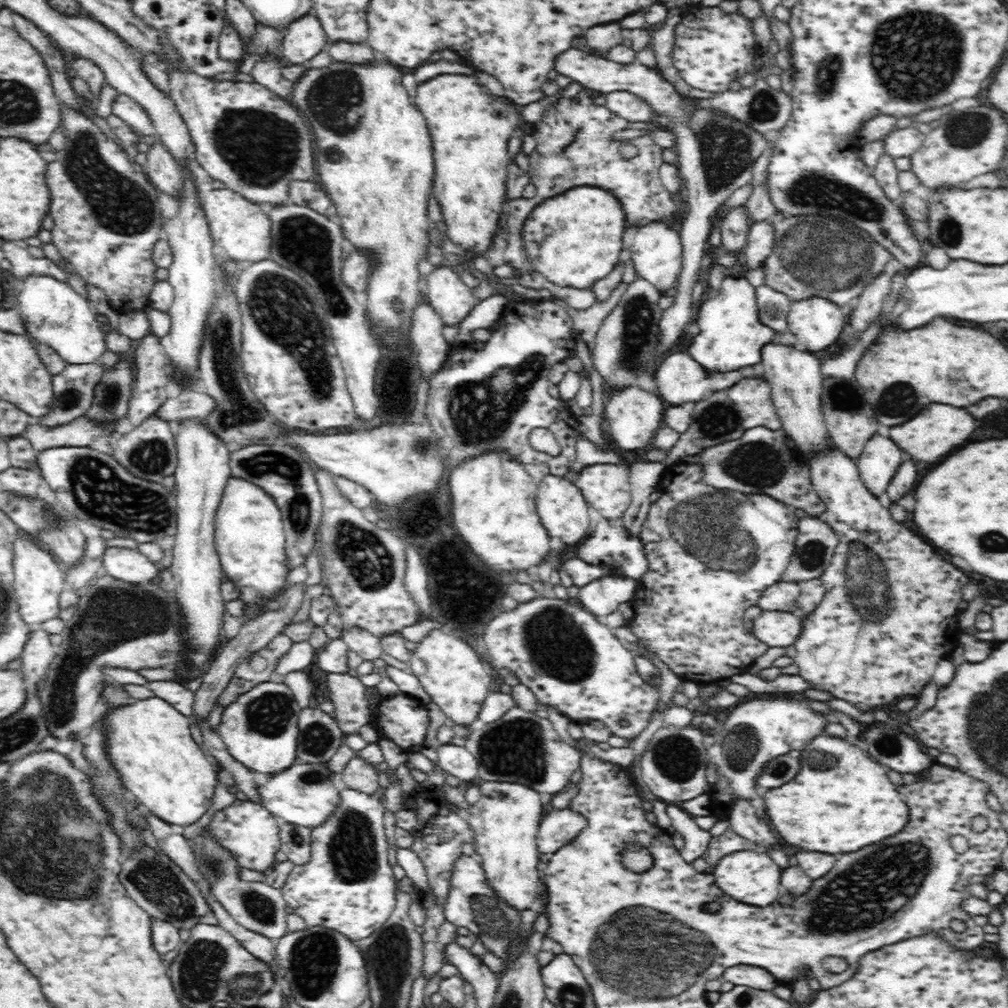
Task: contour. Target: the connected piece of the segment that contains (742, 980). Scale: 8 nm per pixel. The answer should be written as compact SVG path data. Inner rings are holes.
M750 964L728 966L721 975L724 981L733 985L751 986L751 988L762 991L772 992L780 984L768 970Z

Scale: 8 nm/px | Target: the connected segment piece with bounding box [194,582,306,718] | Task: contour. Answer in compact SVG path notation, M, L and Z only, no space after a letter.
M297 582L289 586L284 594L276 598L277 604L281 605L280 609L277 607L270 612L266 612L264 616L258 615L249 621L242 624L238 635L233 640L228 642L228 645L218 650L218 654L214 656L210 665L202 673L200 688L194 693L195 698L195 714L199 718L206 718L214 703L219 700L219 696L224 692L230 679L233 678L237 666L244 662L249 656L252 656L256 651L268 648L272 642L279 636L283 637L283 630L285 626L290 623L292 616L298 612L300 604L305 601L304 592L306 586L304 582Z

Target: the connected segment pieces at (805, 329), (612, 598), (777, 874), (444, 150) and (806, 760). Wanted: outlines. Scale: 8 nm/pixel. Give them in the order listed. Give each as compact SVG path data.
M814 296L794 301L788 312L788 326L796 335L799 347L810 352L824 350L842 334L847 310L831 301Z
M621 576L603 577L580 588L576 603L604 621L619 604L633 598L639 584L639 581Z
M741 850L722 856L712 868L716 884L727 894L752 907L768 906L783 894L781 868L762 850Z
M438 74L425 80L416 88L413 103L425 116L433 144L434 184L432 196L440 202L445 226L452 242L470 252L486 252L492 246L492 238L499 228L502 204L507 199L506 178L512 156L507 147L509 138L520 124L520 113L515 104L505 97L494 96L478 80L475 74Z
M823 732L812 740L808 740L800 749L800 770L798 774L790 780L786 785L768 789L763 795L763 800L766 808L766 820L772 820L770 825L777 834L780 834L788 844L798 846L802 850L816 850L816 852L828 852L828 854L842 854L842 852L856 852L868 844L876 844L882 838L896 835L902 828L909 822L908 805L900 800L900 794L896 790L896 786L892 784L888 775L886 775L886 768L880 763L874 761L868 754L864 753L854 742L847 739L840 738L839 736L832 736L831 734L824 734Z

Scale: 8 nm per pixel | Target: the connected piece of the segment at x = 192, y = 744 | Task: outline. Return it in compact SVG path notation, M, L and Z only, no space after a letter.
M154 696L112 710L106 722L109 759L146 812L183 827L208 812L219 783L217 771L213 759L192 739L188 717Z

